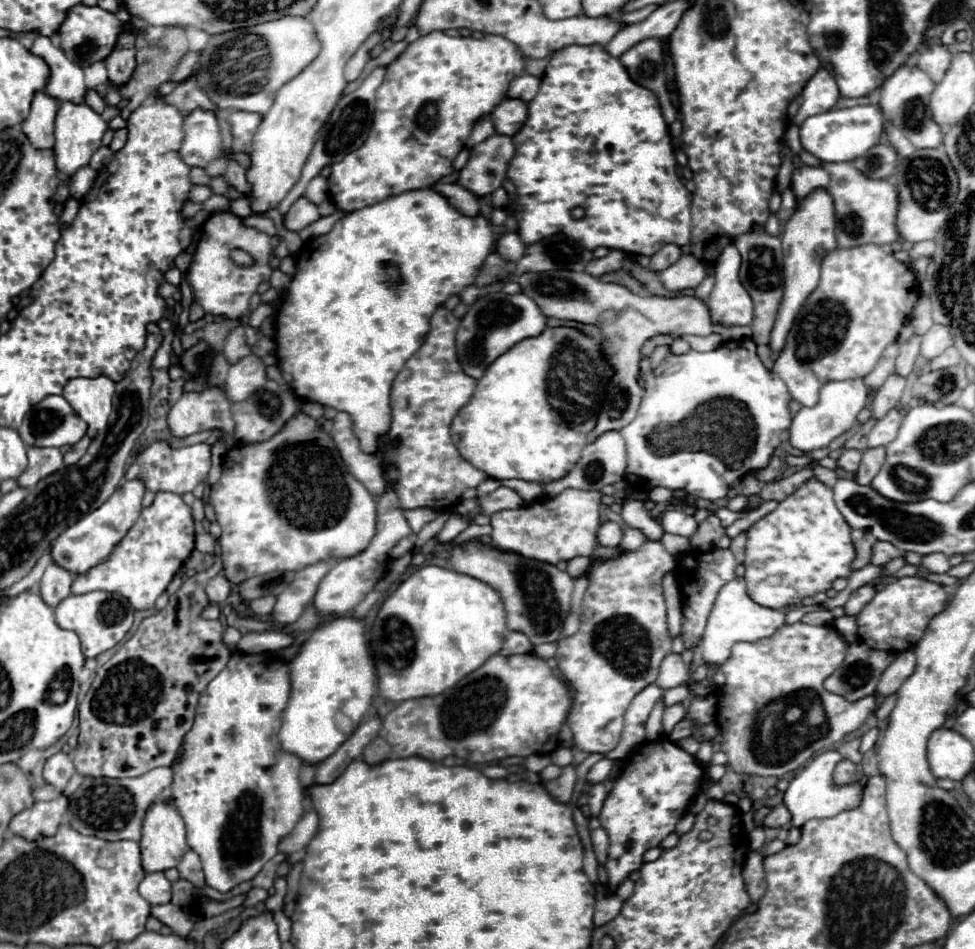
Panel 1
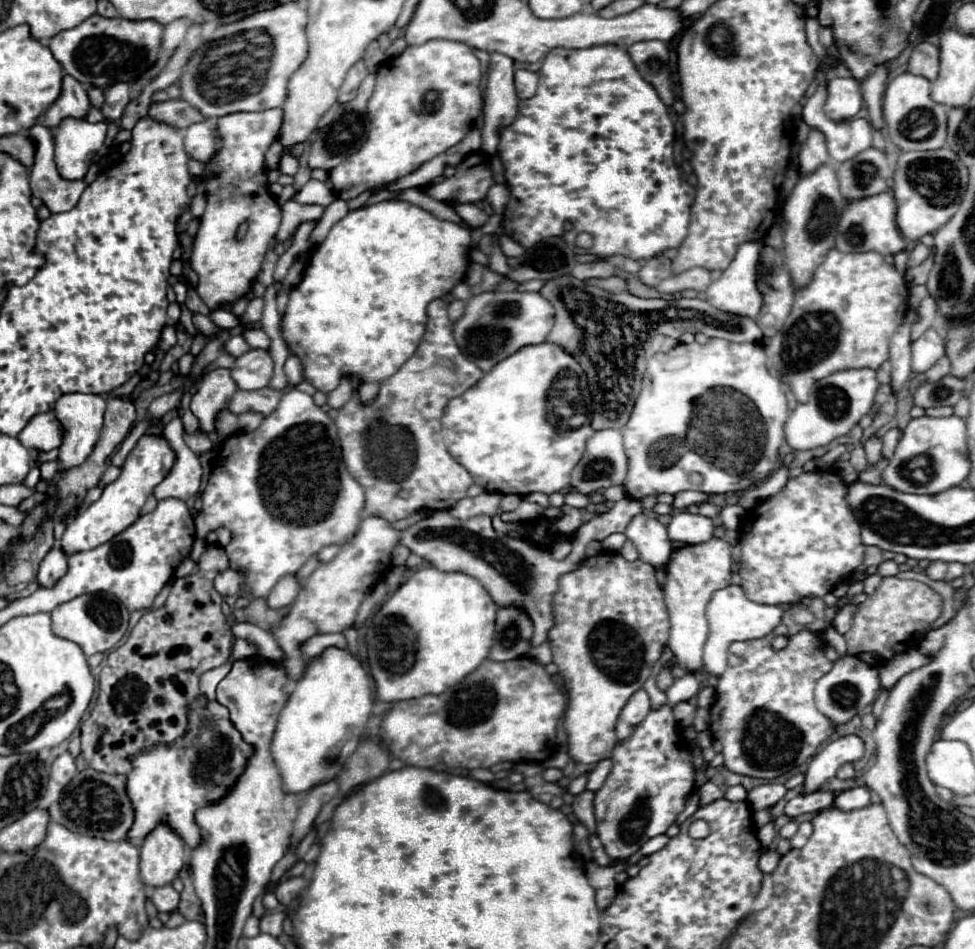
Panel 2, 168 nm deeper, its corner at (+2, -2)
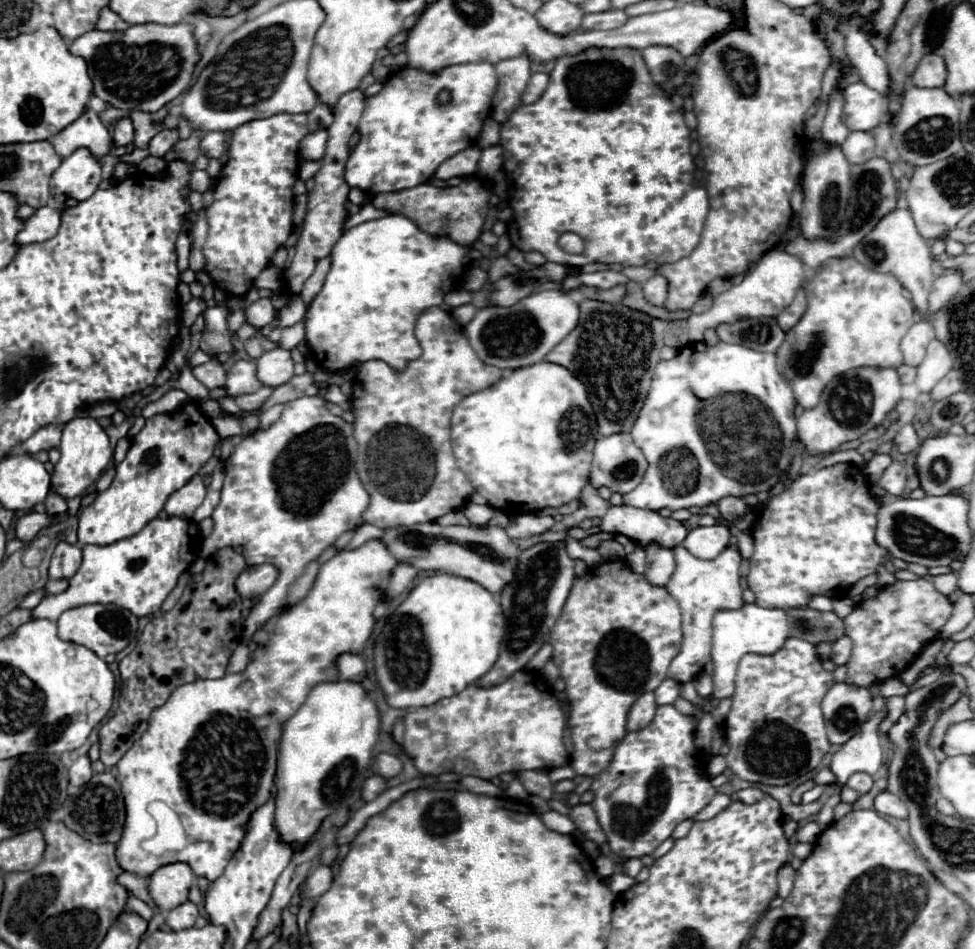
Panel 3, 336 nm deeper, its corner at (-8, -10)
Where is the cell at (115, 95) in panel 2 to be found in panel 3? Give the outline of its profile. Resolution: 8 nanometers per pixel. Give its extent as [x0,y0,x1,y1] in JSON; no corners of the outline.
[114,117,134,145]

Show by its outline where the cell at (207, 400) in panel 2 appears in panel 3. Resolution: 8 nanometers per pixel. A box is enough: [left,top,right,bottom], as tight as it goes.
[222,359,260,397]

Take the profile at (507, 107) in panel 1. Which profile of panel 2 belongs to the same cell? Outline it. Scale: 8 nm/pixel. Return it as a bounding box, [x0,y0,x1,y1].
[482,53,518,155]

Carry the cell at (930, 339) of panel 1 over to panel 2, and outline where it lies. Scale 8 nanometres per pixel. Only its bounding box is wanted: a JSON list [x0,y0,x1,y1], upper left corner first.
[912,329,944,373]

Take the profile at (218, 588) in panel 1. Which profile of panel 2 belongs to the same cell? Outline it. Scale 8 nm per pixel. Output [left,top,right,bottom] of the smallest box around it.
[214,569,244,597]

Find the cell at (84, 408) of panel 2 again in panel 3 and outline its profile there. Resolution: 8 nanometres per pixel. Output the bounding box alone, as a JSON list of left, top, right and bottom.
[52,417,112,499]

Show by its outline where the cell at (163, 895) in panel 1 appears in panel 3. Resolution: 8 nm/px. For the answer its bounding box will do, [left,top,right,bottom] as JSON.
[166,901,198,931]

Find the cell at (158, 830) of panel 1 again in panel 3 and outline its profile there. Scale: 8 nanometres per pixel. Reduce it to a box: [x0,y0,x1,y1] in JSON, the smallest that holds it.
[148,863,194,911]

